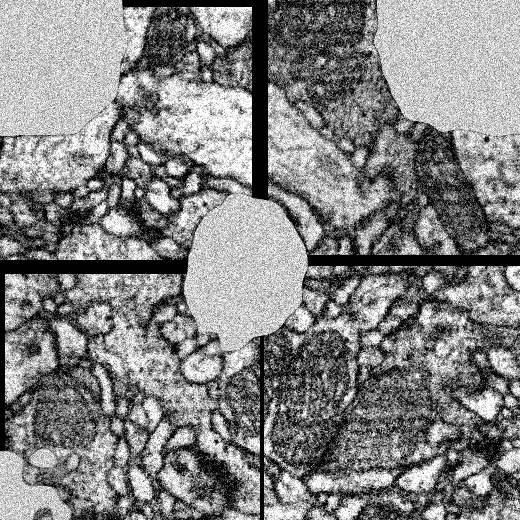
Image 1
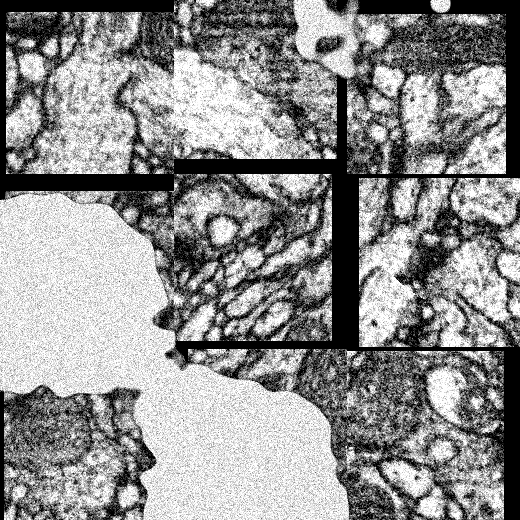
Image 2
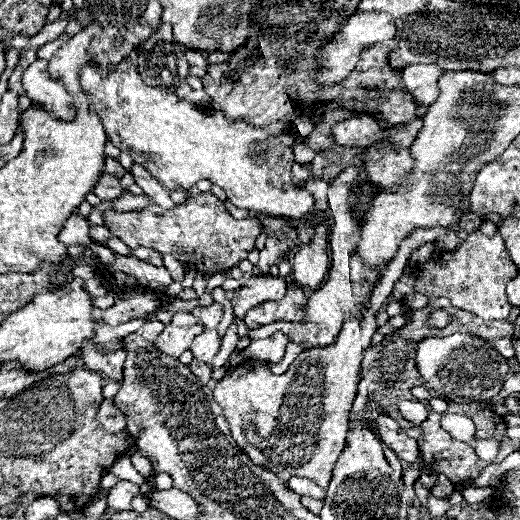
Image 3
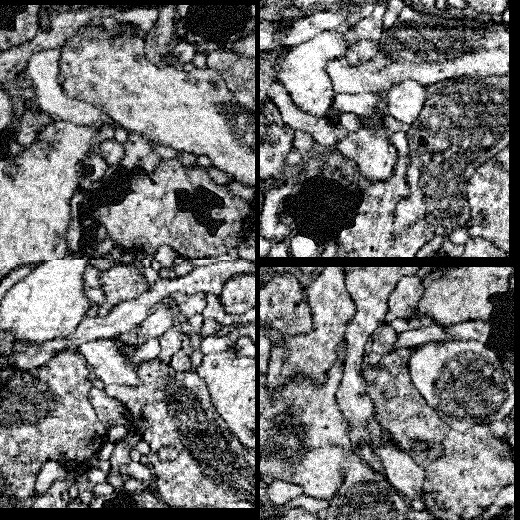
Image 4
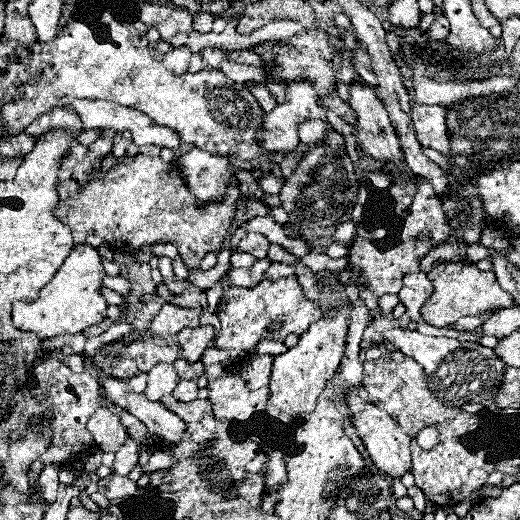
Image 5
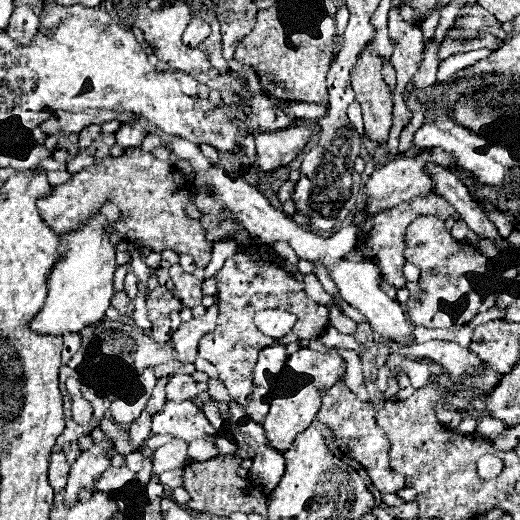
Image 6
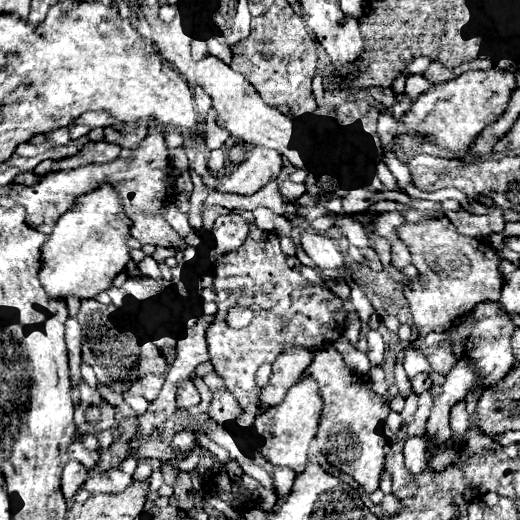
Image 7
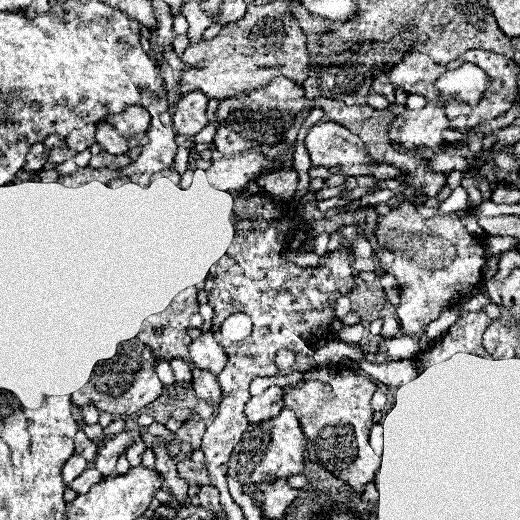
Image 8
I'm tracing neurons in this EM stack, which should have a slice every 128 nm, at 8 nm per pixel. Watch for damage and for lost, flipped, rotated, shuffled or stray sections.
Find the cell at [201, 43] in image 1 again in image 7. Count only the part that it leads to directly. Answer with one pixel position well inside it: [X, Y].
[199, 49]

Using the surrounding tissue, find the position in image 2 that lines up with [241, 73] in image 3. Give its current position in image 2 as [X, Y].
[222, 27]

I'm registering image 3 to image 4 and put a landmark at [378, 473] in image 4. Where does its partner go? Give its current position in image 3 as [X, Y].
[378, 463]

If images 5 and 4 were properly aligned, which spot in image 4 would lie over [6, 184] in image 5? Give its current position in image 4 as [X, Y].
[6, 180]

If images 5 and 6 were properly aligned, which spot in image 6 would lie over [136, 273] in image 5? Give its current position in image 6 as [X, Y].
[140, 269]

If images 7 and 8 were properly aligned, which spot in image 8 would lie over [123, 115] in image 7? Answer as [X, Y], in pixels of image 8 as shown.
[124, 121]

